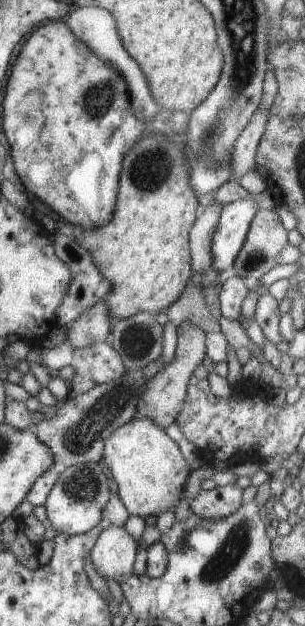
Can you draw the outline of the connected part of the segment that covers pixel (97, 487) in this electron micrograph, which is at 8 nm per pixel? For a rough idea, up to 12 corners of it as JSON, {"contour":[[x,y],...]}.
{"contour":[[105,464],[62,468],[45,524],[79,536],[101,522],[111,490]]}

